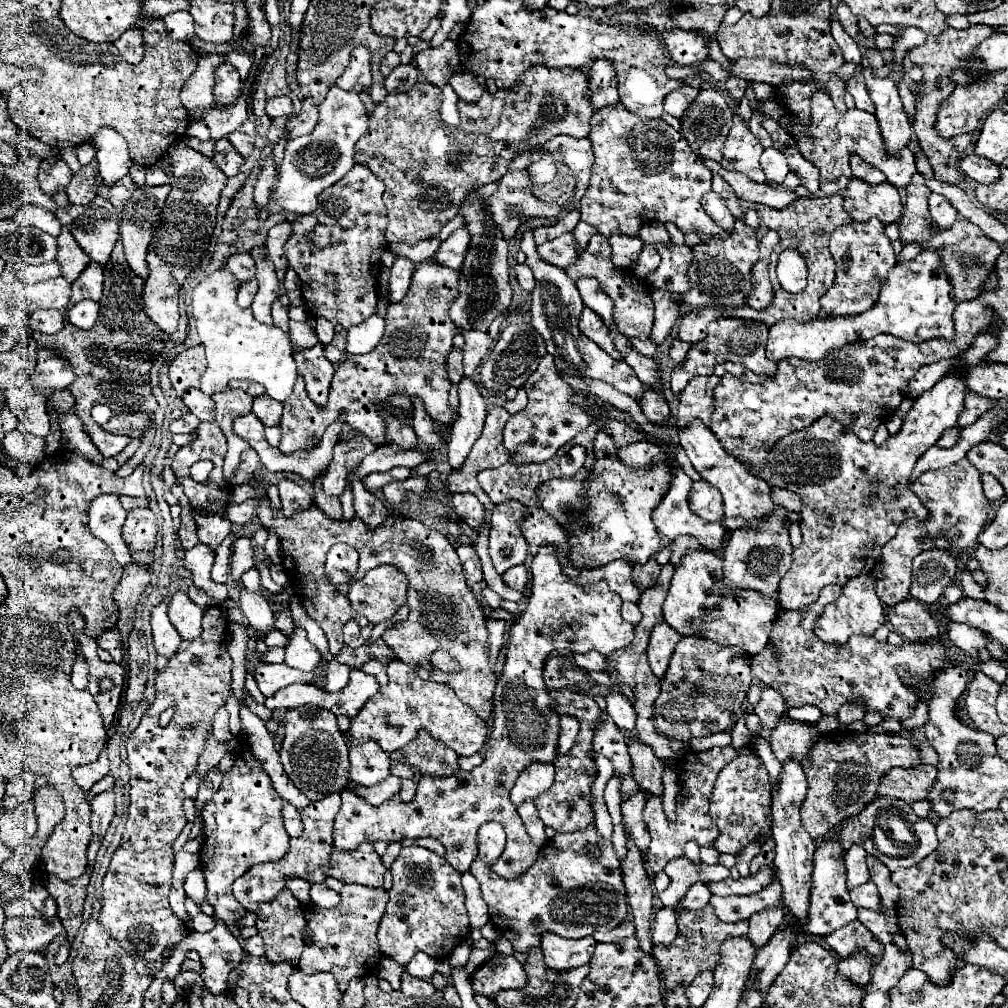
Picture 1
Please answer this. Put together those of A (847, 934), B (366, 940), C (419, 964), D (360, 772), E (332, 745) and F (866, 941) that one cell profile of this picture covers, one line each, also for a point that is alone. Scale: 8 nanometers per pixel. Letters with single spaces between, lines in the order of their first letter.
A F
B
C
D
E

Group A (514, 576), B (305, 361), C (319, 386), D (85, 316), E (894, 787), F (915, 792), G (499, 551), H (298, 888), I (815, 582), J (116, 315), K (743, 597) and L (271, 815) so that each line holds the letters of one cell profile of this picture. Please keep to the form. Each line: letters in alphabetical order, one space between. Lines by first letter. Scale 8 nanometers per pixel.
A
B C
D
E F
G
H
I
J
K
L

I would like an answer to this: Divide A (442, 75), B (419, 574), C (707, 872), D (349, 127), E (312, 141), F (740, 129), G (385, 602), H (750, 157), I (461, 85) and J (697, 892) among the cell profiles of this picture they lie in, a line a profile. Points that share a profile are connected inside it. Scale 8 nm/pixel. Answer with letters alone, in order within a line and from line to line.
A
B
C
D E
F H
G
I
J

